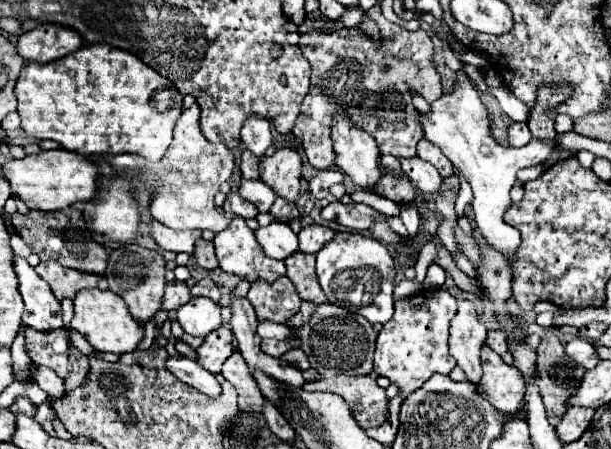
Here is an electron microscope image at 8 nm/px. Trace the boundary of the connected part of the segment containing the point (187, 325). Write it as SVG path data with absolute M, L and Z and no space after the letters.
M192 297L178 309L178 323L186 333L206 337L210 331L222 325L220 305L208 297Z

